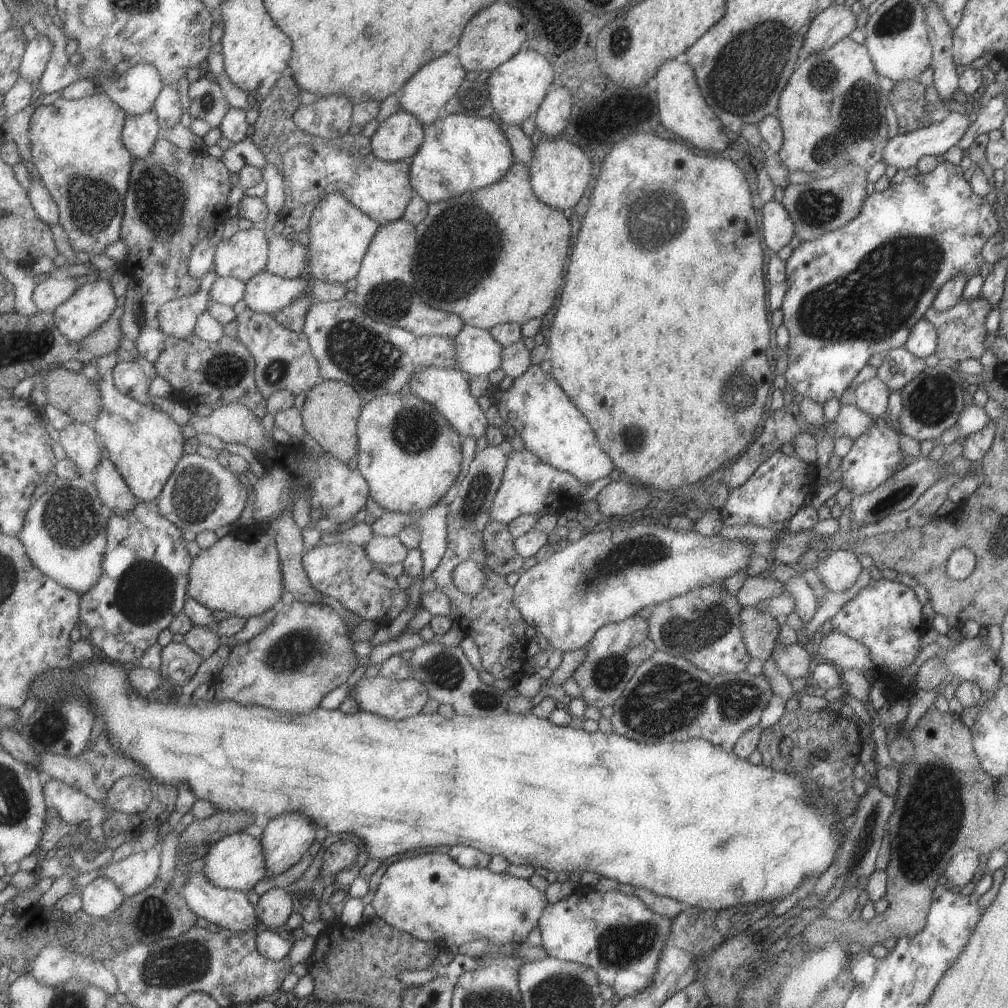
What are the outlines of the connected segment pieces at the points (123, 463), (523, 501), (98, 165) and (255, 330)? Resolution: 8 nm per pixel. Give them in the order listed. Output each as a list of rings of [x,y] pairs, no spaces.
[[[111,352],[107,356],[97,360],[99,374],[99,390],[101,391],[103,409],[94,423],[100,439],[105,442],[106,451],[113,463],[120,469],[123,478],[130,485],[131,491],[140,501],[151,501],[161,497],[167,482],[171,479],[175,468],[185,456],[185,436],[183,425],[177,424],[167,412],[151,404],[142,404],[136,399],[130,398],[126,393],[119,391],[114,382],[114,371],[119,364],[119,352]]]
[[[506,450],[507,460],[500,486],[497,488],[493,504],[487,510],[489,521],[509,523],[523,514],[533,514],[539,519],[545,514],[555,514],[559,517],[567,508],[579,506],[579,496],[589,488],[587,484],[575,480],[571,474],[556,470],[543,463],[529,450]]]
[[[103,91],[91,98],[66,100],[59,97],[49,106],[35,109],[29,124],[31,162],[60,207],[61,225],[69,234],[71,248],[90,256],[102,254],[107,246],[122,240],[126,195],[135,159],[123,140],[128,113]]]
[[[245,307],[238,315],[238,336],[256,359],[256,381],[259,391],[269,398],[275,392],[288,391],[299,395],[308,393],[323,380],[318,358],[315,357],[309,337],[303,332],[291,331],[271,314]]]

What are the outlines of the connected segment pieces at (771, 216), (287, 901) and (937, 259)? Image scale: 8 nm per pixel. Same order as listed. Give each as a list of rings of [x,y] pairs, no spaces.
[[[766,201],[759,212],[759,228],[762,242],[771,250],[777,252],[789,244],[794,236],[794,228],[789,214],[781,202]]]
[[[273,888],[260,897],[256,905],[257,918],[269,929],[283,926],[297,912],[296,897],[281,888]]]
[[[944,160],[938,163],[931,172],[923,174],[915,167],[897,169],[895,175],[889,179],[889,186],[883,192],[873,191],[865,196],[861,212],[853,220],[849,220],[845,226],[841,226],[833,232],[825,232],[823,236],[819,236],[813,241],[802,242],[798,248],[792,250],[789,259],[784,262],[787,289],[780,307],[783,318],[782,325],[789,333],[789,344],[786,346],[788,366],[784,373],[788,388],[801,395],[802,398],[811,398],[821,405],[825,404],[829,398],[839,400],[841,394],[853,384],[853,378],[863,366],[867,365],[870,356],[875,352],[883,353],[886,350],[904,347],[910,329],[923,318],[925,310],[932,306],[939,288],[949,278],[953,278],[961,272],[967,276],[967,279],[978,275],[979,268],[984,263],[980,250],[983,244],[986,241],[991,241],[990,237],[997,232],[998,218],[994,214],[995,204],[991,197],[980,198],[973,194],[969,184],[963,179],[962,173],[963,170],[959,165],[953,166]]]

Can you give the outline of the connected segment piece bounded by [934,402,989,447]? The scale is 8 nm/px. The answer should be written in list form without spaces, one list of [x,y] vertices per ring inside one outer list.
[[[972,402],[959,412],[957,422],[955,422],[953,426],[949,426],[939,438],[934,439],[934,444],[946,447],[952,442],[955,442],[957,438],[963,438],[970,433],[975,433],[977,430],[981,430],[987,422],[989,422],[989,416],[985,414],[983,407],[977,406],[977,404]]]

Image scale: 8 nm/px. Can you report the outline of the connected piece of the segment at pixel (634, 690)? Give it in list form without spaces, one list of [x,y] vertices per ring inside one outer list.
[[[655,650],[643,660],[623,692],[612,705],[614,733],[640,744],[660,744],[703,738],[713,746],[732,752],[737,738],[760,721],[772,691],[763,674],[711,675],[682,657],[674,658]]]

